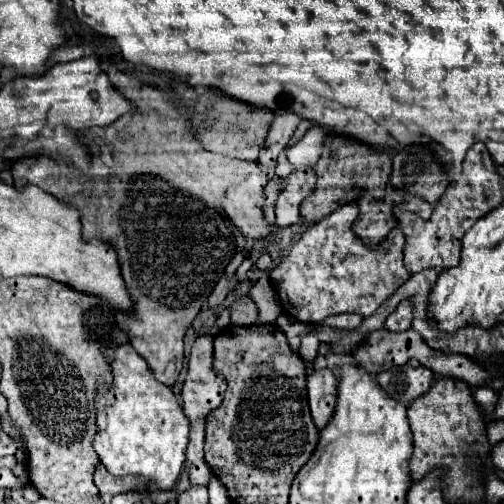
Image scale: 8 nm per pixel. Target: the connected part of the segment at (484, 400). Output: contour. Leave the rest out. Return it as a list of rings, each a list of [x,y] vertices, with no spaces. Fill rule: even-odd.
[[[478,388],[474,392],[474,400],[482,406],[482,410],[492,410],[492,406],[496,402],[496,392],[490,388]]]

